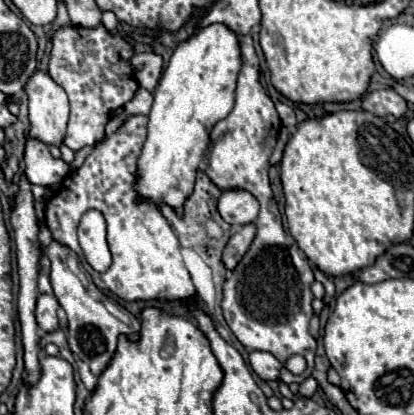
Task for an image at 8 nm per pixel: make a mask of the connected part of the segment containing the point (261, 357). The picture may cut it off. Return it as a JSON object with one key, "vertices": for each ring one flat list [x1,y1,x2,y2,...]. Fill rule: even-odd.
{"vertices":[[253,350,249,354,249,364,253,368,253,372,261,378,261,380,277,380,279,378,279,370,281,370,281,362,269,354,269,352,259,352]]}

